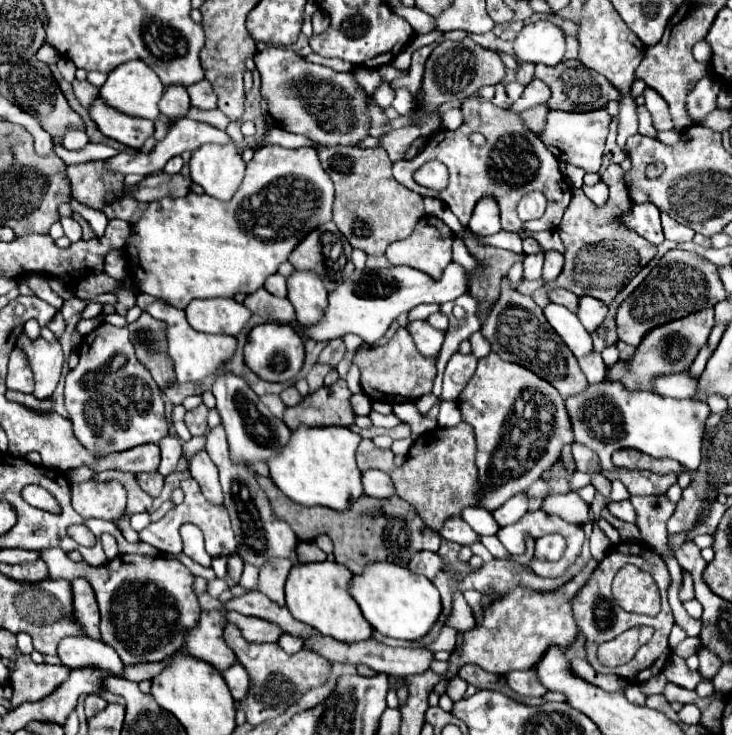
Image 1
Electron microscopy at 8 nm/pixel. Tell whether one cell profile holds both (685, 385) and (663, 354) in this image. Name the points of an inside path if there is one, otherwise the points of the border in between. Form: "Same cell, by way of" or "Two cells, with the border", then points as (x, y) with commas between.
Two cells, with the border (654, 391), (654, 381), (659, 376), (673, 375), (675, 374), (675, 372), (689, 372)

